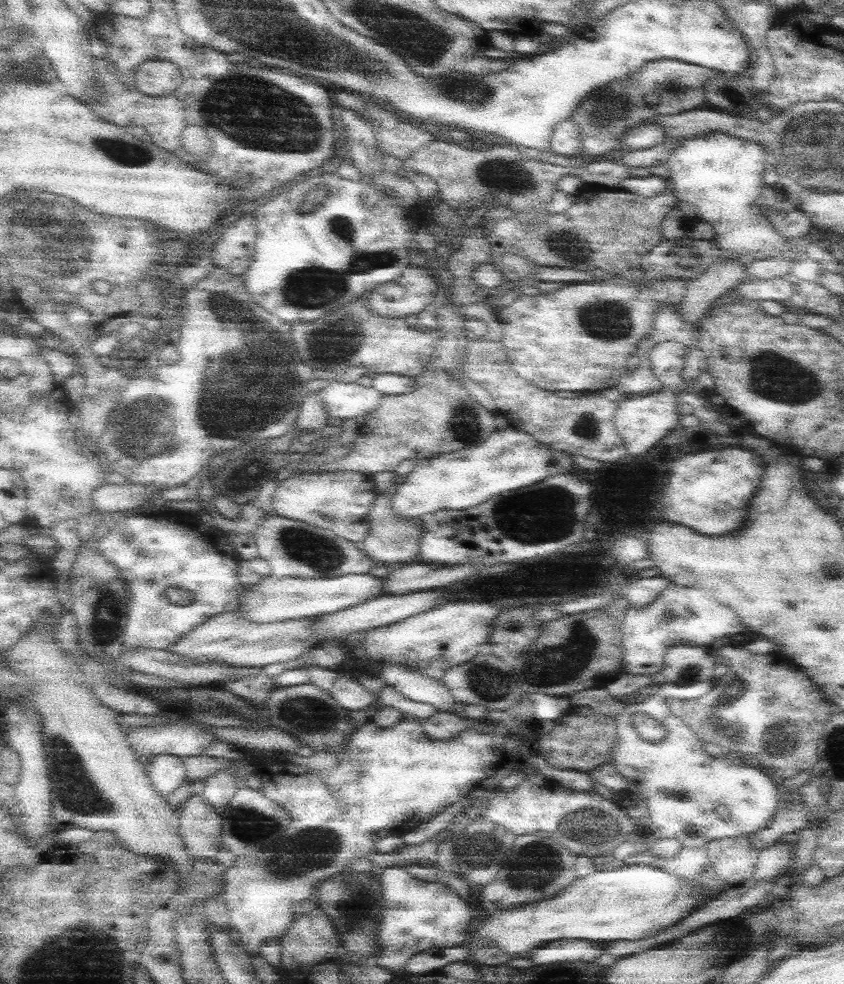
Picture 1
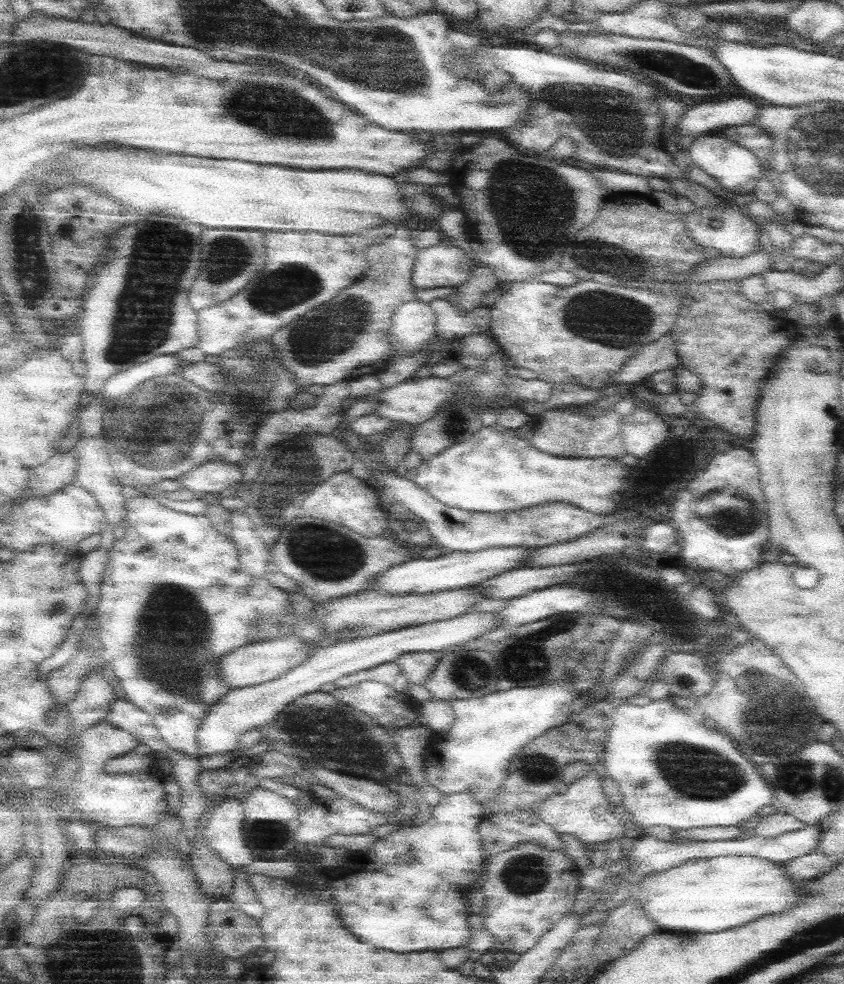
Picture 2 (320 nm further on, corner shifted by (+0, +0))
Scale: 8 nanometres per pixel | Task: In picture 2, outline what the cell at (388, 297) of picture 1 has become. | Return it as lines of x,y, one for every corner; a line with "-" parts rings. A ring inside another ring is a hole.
441,241
418,251
412,270
412,284
418,291
459,287
471,277
473,265
474,262
462,248
458,248
458,245
448,246
448,243

